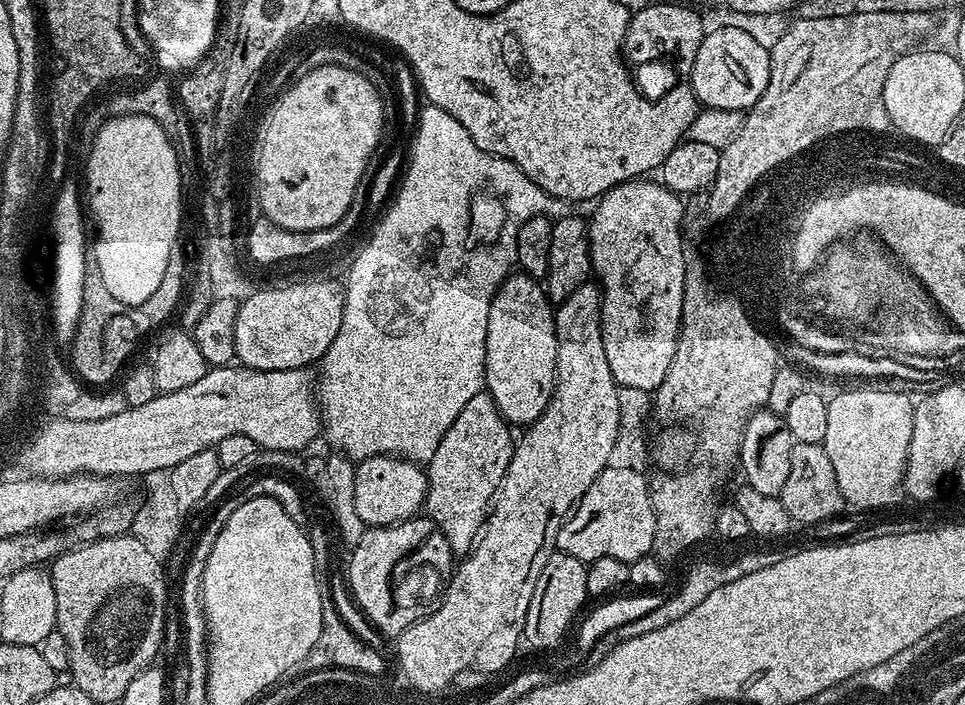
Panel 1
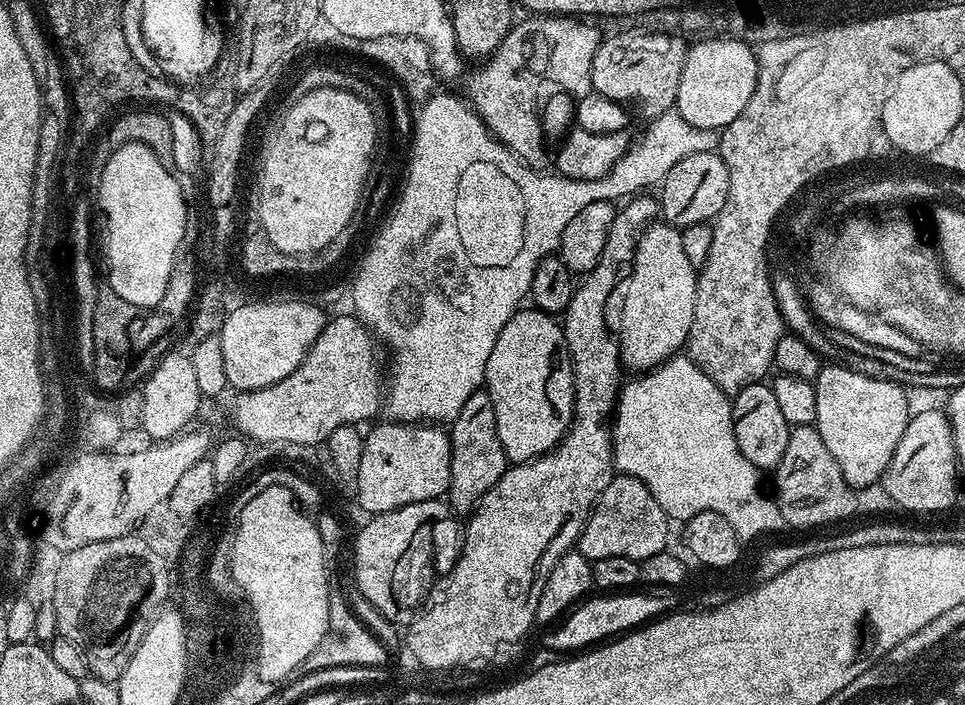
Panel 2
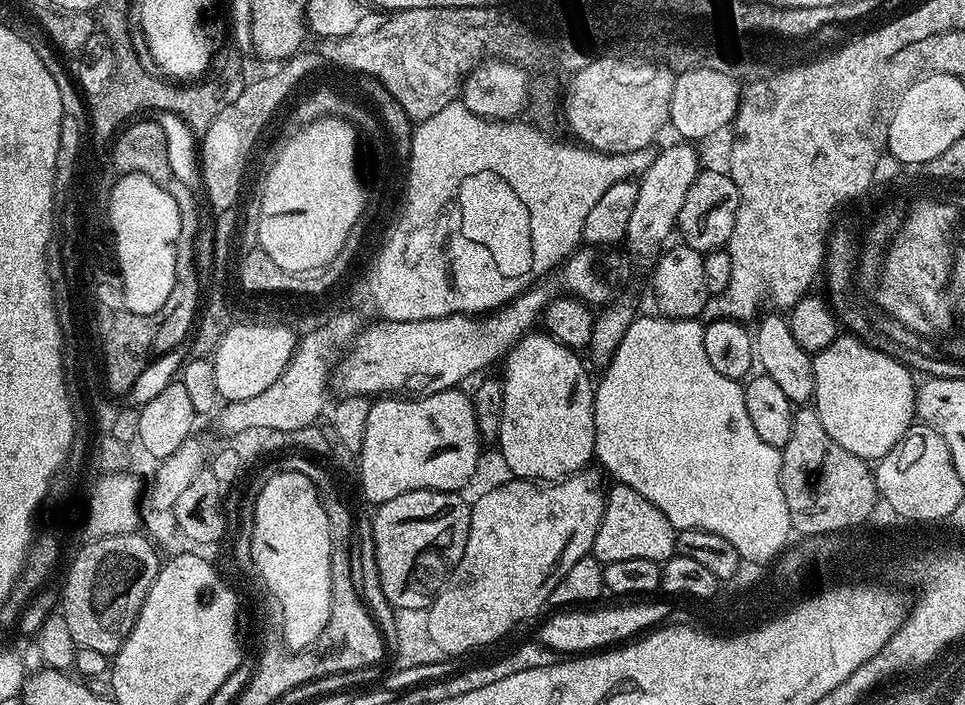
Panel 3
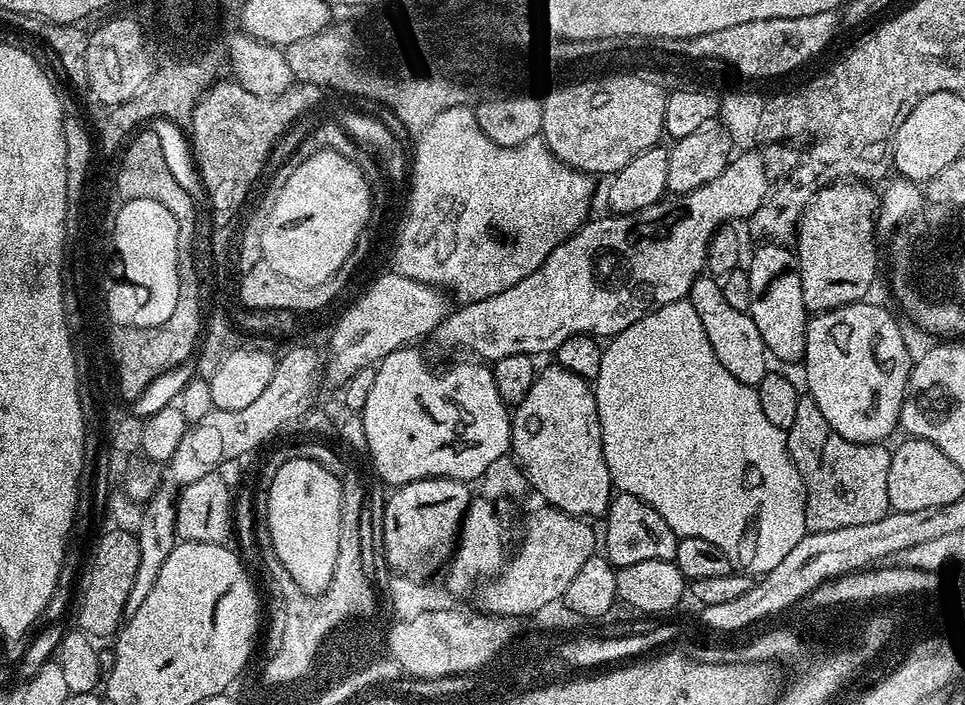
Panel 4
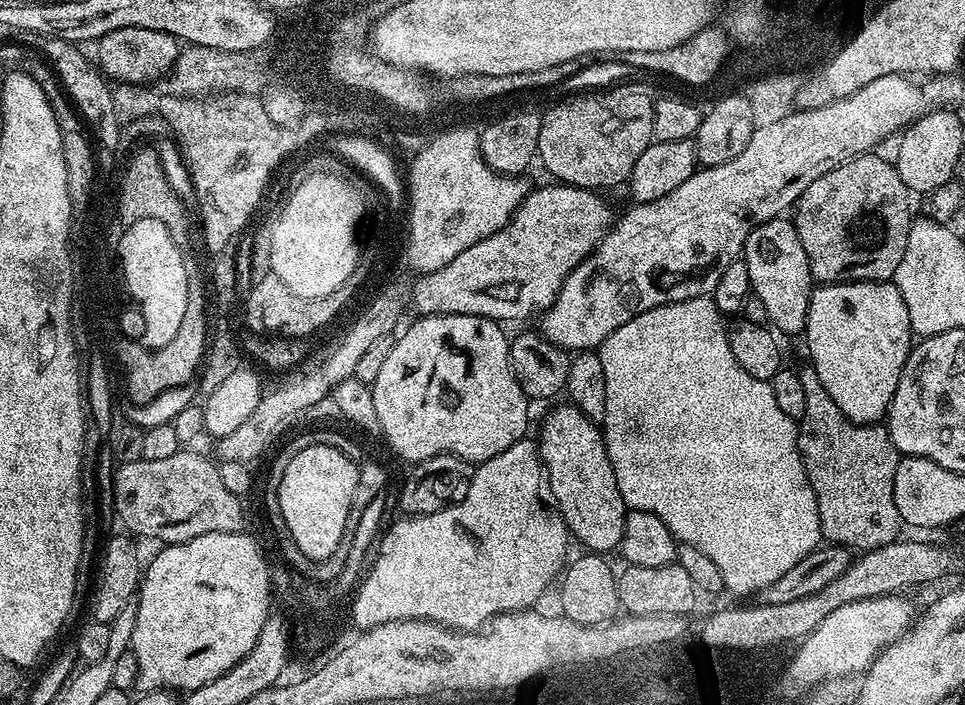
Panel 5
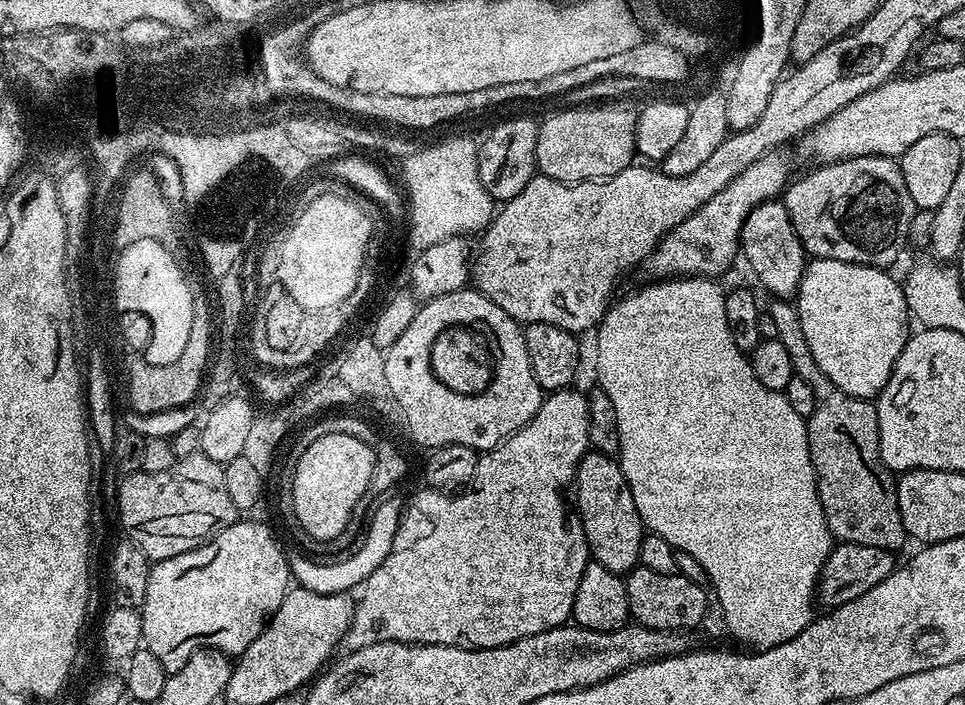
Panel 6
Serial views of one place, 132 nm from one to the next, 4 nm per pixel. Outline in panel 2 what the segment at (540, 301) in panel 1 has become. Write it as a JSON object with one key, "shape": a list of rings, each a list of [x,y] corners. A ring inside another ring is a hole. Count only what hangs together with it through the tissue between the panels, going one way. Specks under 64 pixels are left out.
{"shape":[[[535,306],[521,307],[520,311],[512,315],[510,322],[502,326],[502,334],[498,334],[498,342],[494,342],[490,358],[486,358],[484,388],[490,402],[494,402],[498,442],[502,442],[502,450],[512,464],[525,464],[528,460],[536,460],[552,451],[567,434],[574,412],[572,359],[561,321],[555,315],[541,312]]]}

